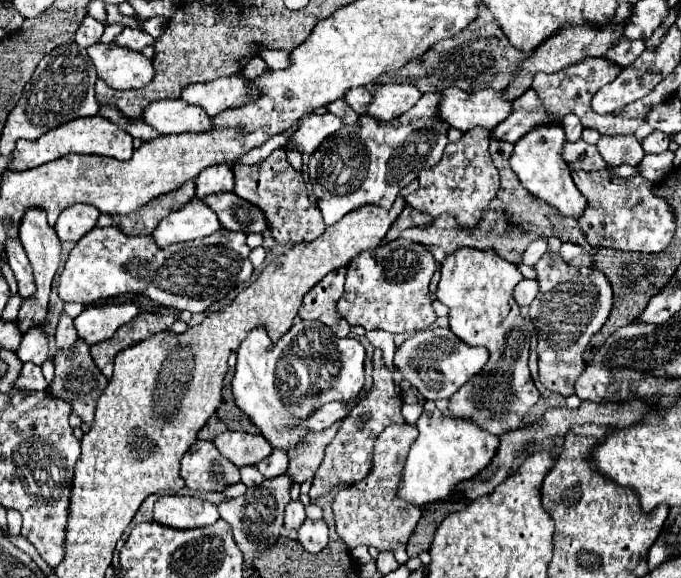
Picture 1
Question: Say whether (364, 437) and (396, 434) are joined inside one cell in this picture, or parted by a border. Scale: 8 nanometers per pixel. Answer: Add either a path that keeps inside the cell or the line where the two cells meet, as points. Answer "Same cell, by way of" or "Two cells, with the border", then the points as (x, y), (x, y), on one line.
Two cells, with the border (348, 485), (361, 481), (370, 472), (374, 443), (382, 434), (382, 431), (388, 425), (405, 422)

